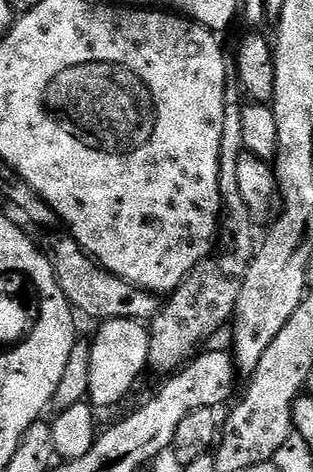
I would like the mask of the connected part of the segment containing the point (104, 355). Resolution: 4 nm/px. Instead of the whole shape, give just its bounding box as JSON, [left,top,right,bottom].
[88,318,149,407]

